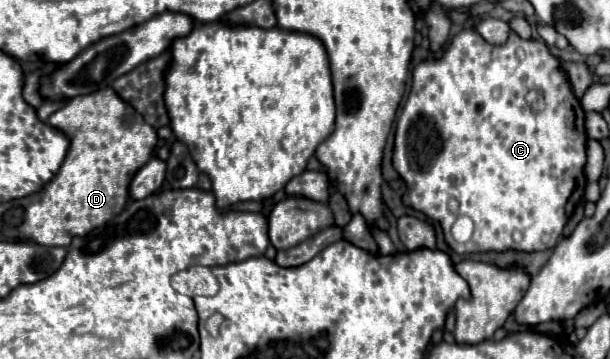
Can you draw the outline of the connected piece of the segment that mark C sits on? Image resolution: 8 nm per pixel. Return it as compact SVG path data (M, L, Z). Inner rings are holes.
M464 29L446 47L446 53L440 55L440 59L426 59L414 67L412 73L412 89L408 95L406 105L402 107L402 113L396 123L396 139L394 139L394 155L392 155L392 165L406 183L406 193L402 197L402 203L414 211L424 213L428 219L438 221L440 227L444 229L444 239L448 247L460 255L468 253L504 253L508 249L512 251L546 251L550 247L556 247L558 239L562 237L564 225L570 219L570 213L574 213L574 205L582 201L584 189L586 189L586 177L584 177L584 167L586 167L586 127L584 127L584 109L580 101L576 99L572 91L572 83L568 77L568 71L562 65L562 59L552 55L546 43L536 41L536 39L520 39L514 31L510 31L508 41L504 45L488 45L476 31ZM530 89L540 89L544 93L546 101L546 111L530 115L530 107L524 101L524 95ZM458 215L468 215L474 221L474 235L468 243L456 243L454 237L450 235L450 227L456 221Z

